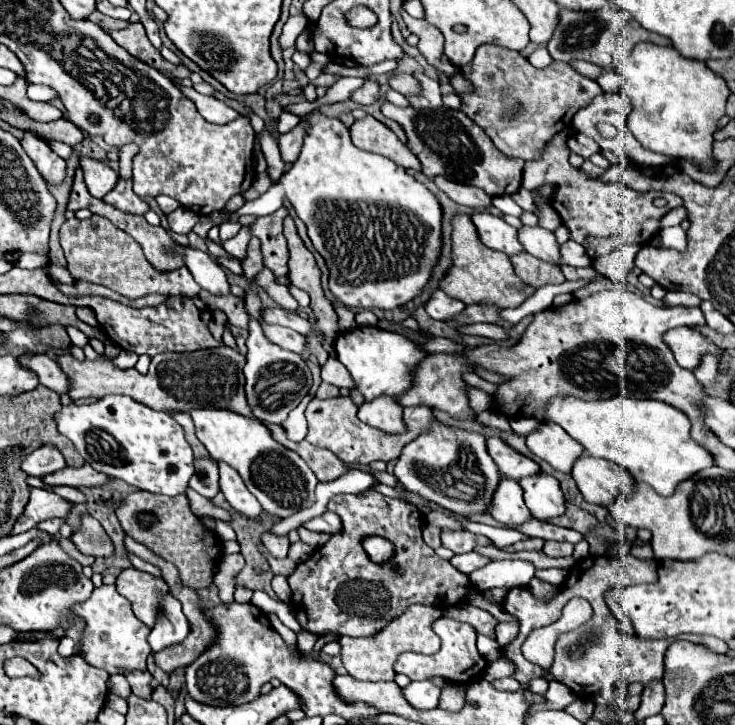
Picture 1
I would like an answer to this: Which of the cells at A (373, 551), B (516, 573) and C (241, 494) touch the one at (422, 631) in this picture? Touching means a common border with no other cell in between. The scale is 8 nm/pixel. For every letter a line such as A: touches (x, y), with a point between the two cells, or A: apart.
A: apart
B: apart
C: apart

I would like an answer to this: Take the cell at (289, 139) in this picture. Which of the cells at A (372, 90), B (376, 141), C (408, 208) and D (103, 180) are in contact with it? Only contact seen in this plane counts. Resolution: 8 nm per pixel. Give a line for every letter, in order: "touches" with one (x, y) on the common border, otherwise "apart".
A: apart
B: apart
C: touches (303, 139)
D: apart

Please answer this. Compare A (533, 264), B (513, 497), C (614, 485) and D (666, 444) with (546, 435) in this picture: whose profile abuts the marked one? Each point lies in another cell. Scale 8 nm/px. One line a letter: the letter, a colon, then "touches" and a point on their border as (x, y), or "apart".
A: apart
B: apart
C: touches (575, 463)
D: touches (569, 434)

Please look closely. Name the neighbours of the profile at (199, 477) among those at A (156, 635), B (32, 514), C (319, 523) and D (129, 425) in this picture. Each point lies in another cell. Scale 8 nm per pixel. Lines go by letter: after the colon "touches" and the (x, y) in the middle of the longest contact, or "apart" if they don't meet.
A: apart
B: apart
C: apart
D: touches (193, 473)

